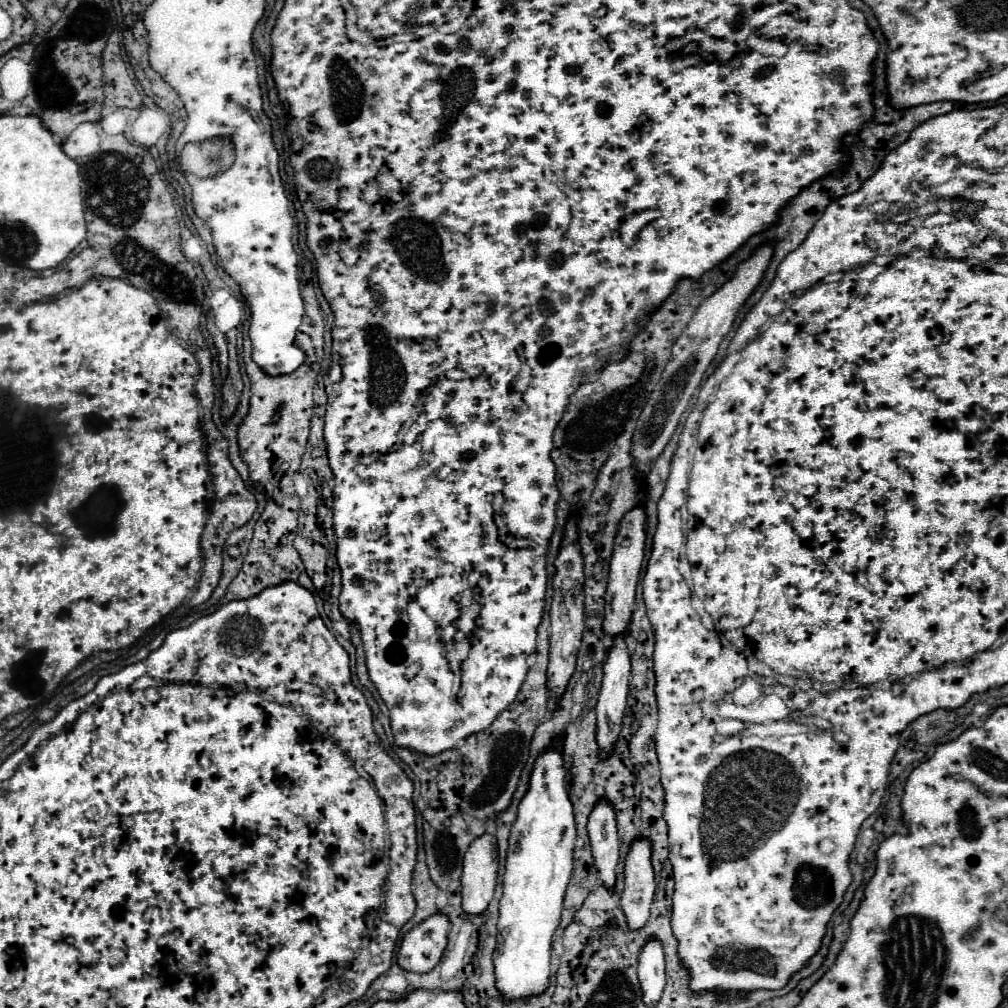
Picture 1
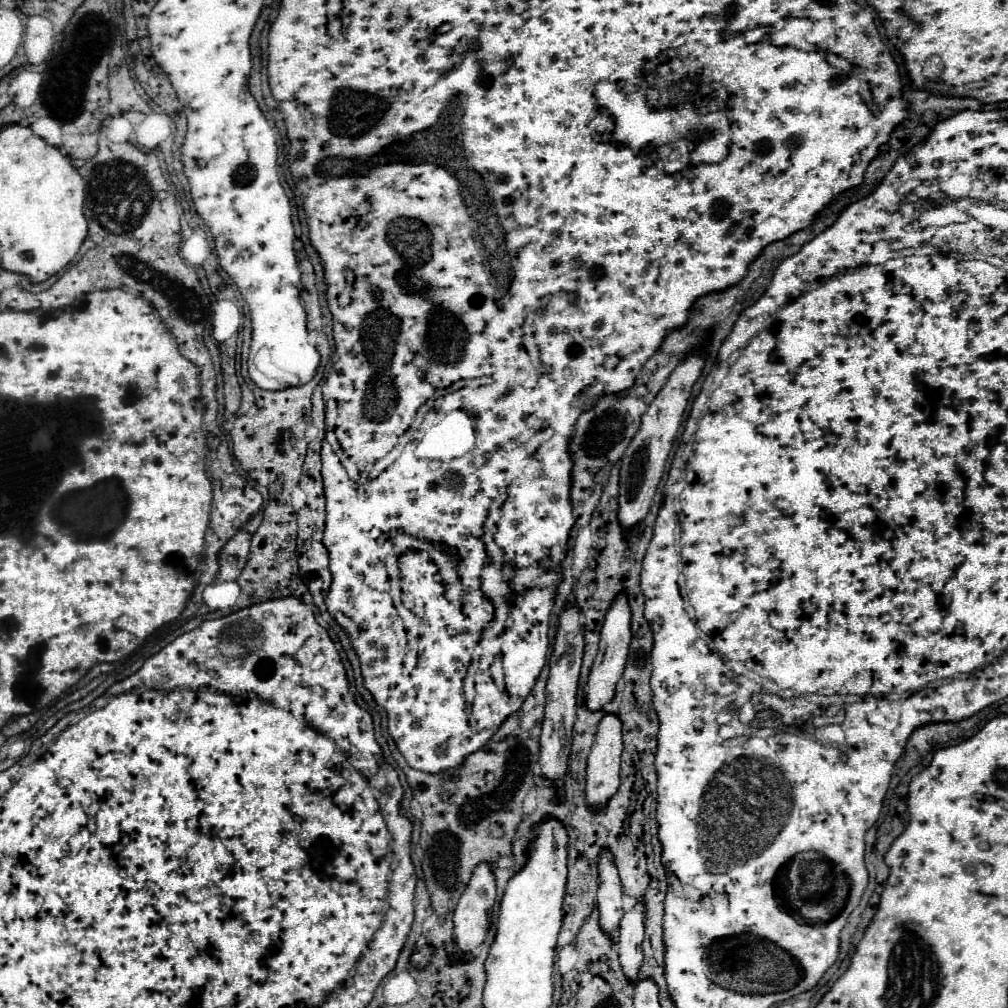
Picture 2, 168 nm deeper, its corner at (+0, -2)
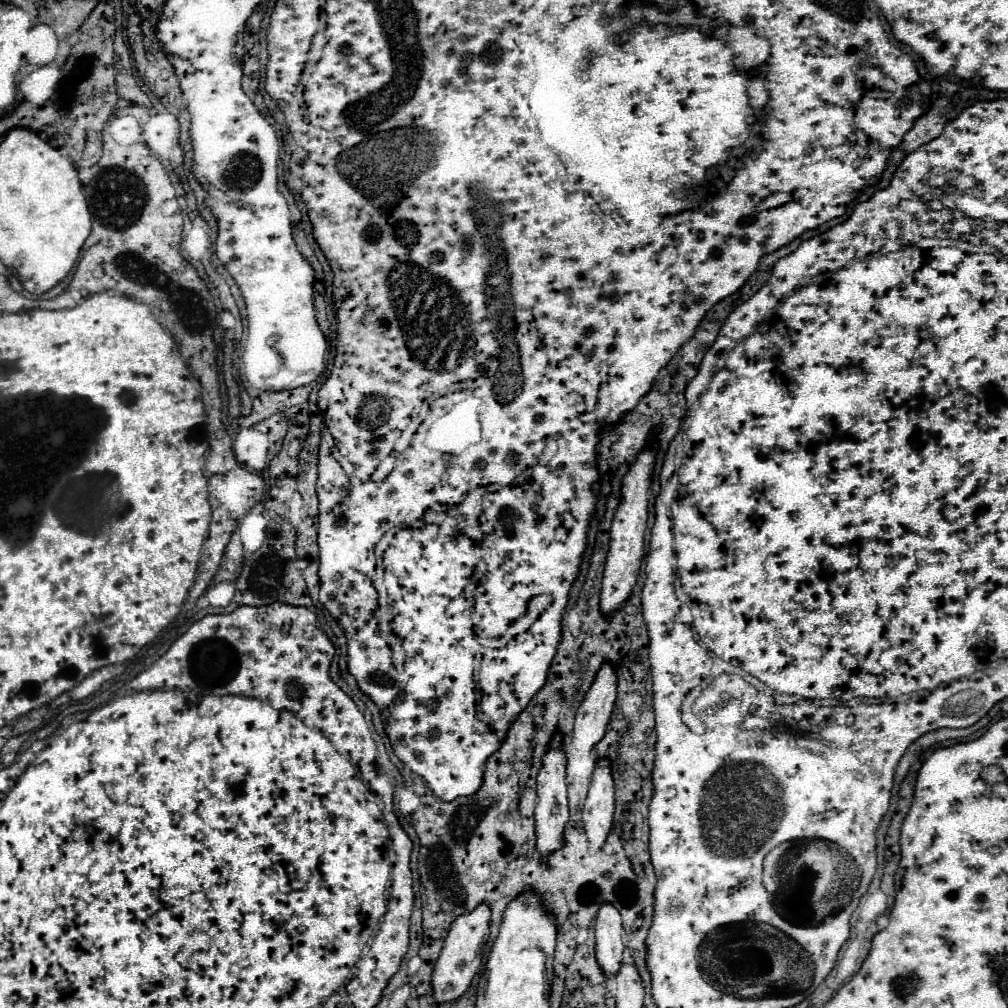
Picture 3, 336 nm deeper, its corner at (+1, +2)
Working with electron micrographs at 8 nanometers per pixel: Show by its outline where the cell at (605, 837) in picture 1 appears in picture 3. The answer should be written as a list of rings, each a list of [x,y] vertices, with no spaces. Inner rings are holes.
[[[602,904],[596,918],[596,960],[606,978],[618,974],[622,966],[622,918],[612,904]]]

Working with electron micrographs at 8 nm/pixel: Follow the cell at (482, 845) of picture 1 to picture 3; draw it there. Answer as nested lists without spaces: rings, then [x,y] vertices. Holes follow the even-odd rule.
[[[480,904],[476,910],[462,914],[454,920],[454,924],[444,940],[444,948],[440,952],[440,958],[436,960],[434,972],[432,972],[432,990],[434,990],[436,1004],[444,1004],[444,1002],[452,1002],[452,1000],[460,998],[468,990],[468,986],[472,984],[472,978],[480,970],[484,944],[486,944],[488,934],[490,934],[488,922],[490,922],[490,908],[486,904]]]

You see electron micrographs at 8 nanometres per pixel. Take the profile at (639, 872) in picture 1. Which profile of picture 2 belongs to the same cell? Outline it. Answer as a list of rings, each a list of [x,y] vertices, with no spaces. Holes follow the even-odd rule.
[[[635,902],[631,912],[625,912],[625,916],[621,918],[621,938],[617,944],[623,972],[633,982],[639,980],[637,972],[643,962],[643,952],[641,952],[643,936],[645,936],[645,904]]]

